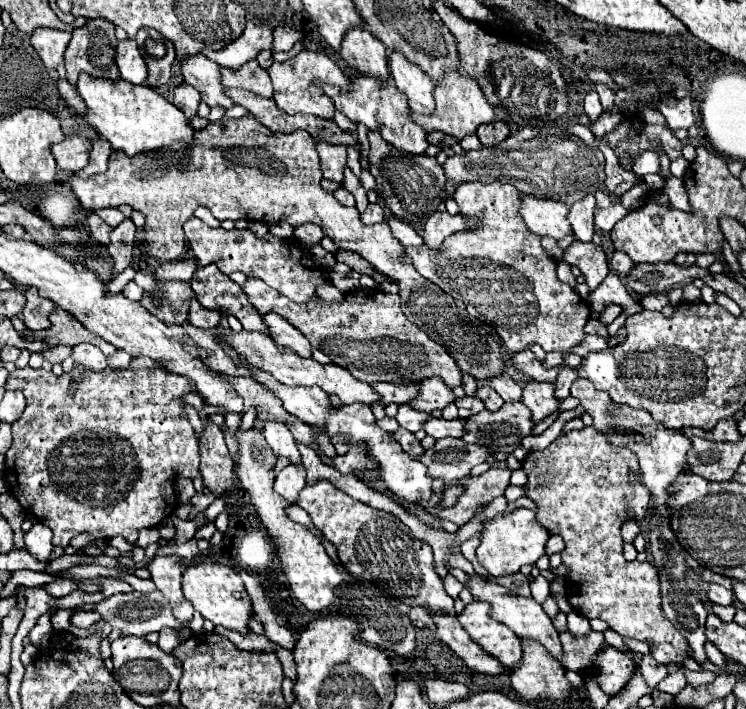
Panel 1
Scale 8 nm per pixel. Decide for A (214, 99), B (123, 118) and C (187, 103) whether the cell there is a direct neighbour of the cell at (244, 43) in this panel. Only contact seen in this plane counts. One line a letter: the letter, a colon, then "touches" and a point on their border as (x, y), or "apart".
A: touches (210, 59)
B: apart
C: apart

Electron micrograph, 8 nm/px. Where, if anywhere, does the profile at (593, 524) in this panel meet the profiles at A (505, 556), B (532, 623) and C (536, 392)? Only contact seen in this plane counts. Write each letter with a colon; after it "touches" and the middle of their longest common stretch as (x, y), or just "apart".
A: touches (541, 524)
B: apart
C: apart

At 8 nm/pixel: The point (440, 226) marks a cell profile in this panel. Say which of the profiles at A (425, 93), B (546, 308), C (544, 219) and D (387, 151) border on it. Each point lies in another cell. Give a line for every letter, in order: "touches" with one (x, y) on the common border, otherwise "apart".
A: apart
B: touches (453, 232)
C: apart
D: touches (430, 215)

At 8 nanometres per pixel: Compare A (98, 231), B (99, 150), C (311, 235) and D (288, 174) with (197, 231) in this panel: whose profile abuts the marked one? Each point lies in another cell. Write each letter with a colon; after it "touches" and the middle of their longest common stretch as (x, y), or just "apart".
A: apart
B: apart
C: touches (301, 245)
D: touches (184, 232)

